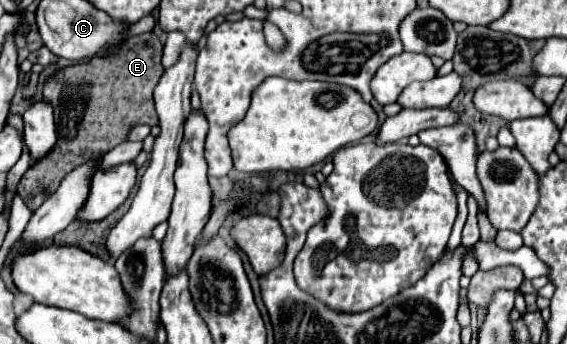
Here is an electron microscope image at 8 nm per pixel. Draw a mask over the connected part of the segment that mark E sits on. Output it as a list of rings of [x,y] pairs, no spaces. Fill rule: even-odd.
[[[142,33],[130,37],[118,55],[94,57],[92,61],[66,67],[50,79],[58,143],[42,161],[30,167],[18,183],[18,193],[32,211],[36,211],[58,189],[68,171],[76,169],[96,153],[110,151],[118,143],[126,141],[132,127],[142,123],[158,125],[152,91],[164,73],[160,59],[160,39],[154,33]]]

